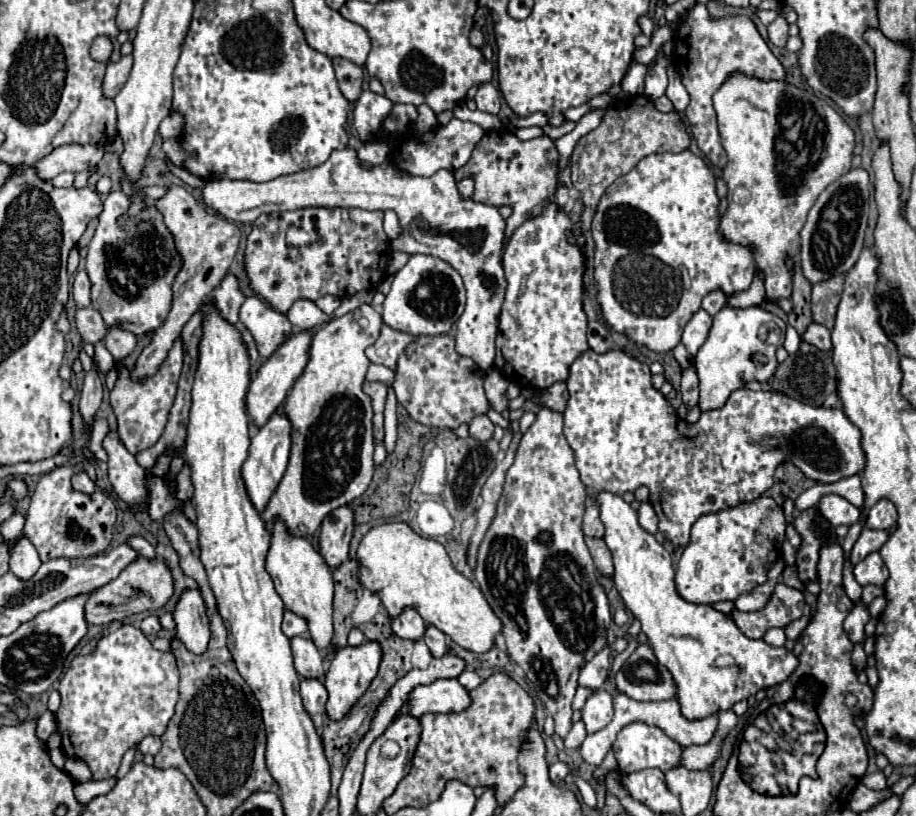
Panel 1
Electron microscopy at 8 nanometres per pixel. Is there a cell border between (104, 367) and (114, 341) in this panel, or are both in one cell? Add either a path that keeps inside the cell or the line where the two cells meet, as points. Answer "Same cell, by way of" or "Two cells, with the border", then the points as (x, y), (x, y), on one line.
Two cells, with the border (104, 341), (105, 348), (107, 348), (107, 350), (111, 352), (111, 356), (113, 356), (113, 360), (115, 360), (118, 367)

